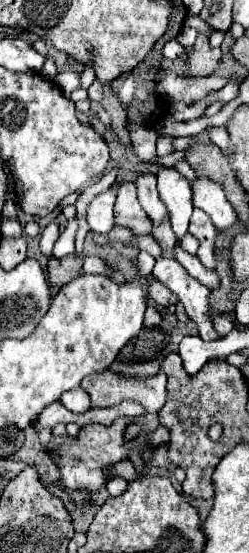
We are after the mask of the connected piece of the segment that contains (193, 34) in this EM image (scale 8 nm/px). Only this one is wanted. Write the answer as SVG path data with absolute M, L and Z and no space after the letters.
M184 27L175 39L185 48L191 48L194 45L197 36L198 32L196 29Z

